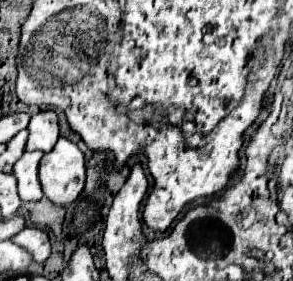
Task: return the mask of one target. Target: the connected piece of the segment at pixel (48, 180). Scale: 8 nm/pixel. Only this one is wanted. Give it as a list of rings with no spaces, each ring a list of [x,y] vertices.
[[[59,138],[57,146],[41,160],[39,180],[51,202],[73,202],[85,186],[85,156],[79,146],[69,138]]]

